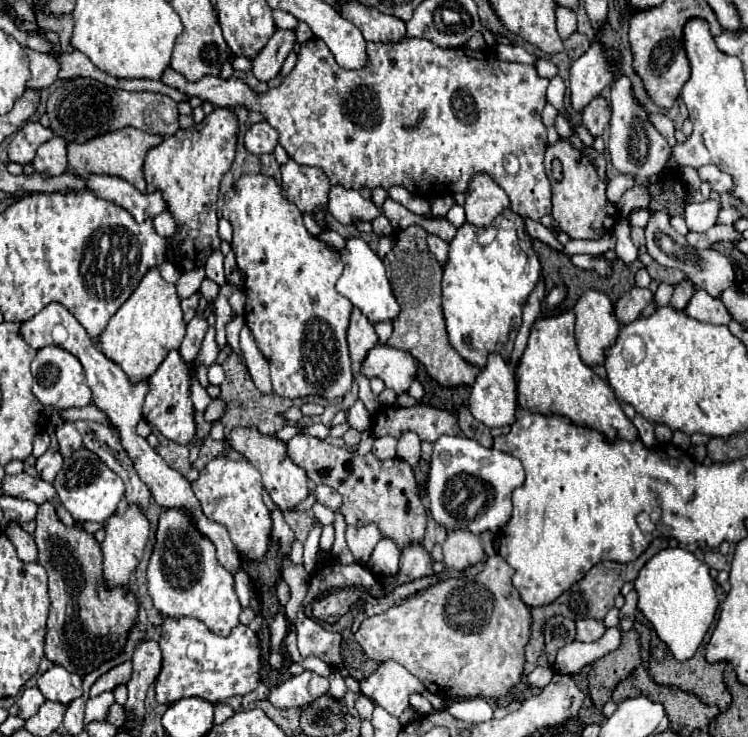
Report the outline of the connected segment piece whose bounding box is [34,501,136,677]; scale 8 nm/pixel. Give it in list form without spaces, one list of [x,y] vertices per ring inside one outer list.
[[[44,501],[42,505],[38,505],[34,541],[38,545],[38,563],[48,573],[50,617],[48,617],[48,631],[46,631],[46,657],[56,665],[66,667],[70,673],[78,673],[80,677],[84,677],[86,673],[102,665],[106,659],[112,659],[122,651],[126,643],[126,629],[130,629],[130,621],[134,621],[136,597],[134,593],[122,587],[112,591],[104,589],[100,545],[94,541],[94,535],[86,533],[82,527],[66,527],[56,515],[54,501]]]

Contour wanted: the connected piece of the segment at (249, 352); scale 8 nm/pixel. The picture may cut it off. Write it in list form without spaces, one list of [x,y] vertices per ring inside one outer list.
[[[244,325],[240,331],[240,349],[248,367],[248,373],[258,387],[260,393],[270,395],[272,393],[272,383],[270,383],[270,371],[268,371],[268,361],[262,357],[260,349],[256,347],[256,341],[250,333],[250,329]]]

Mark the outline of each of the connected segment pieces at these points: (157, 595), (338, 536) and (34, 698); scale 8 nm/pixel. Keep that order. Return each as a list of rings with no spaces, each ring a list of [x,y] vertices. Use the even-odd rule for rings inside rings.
[[[162,509],[160,519],[158,519],[158,529],[156,529],[156,543],[154,543],[154,551],[152,551],[146,575],[148,575],[148,593],[154,601],[154,607],[164,617],[174,617],[174,619],[196,617],[210,631],[214,631],[216,635],[224,635],[224,637],[238,625],[238,615],[242,607],[234,591],[234,577],[218,563],[214,543],[198,531],[196,523],[192,521],[186,509]]]
[[[335,513],[335,540],[334,547],[332,547],[332,555],[340,561],[342,565],[352,565],[358,563],[352,555],[352,551],[348,549],[345,541],[345,521],[341,513]]]
[[[32,687],[32,689],[24,689],[20,695],[18,695],[18,701],[8,709],[10,711],[10,715],[16,715],[16,717],[20,717],[20,719],[30,719],[30,717],[34,717],[36,713],[38,713],[38,709],[40,709],[40,705],[44,703],[46,699],[44,699],[44,695],[40,693],[40,689],[38,687]]]

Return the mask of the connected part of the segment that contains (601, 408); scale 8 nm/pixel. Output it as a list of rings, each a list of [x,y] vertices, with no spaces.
[[[566,309],[556,315],[540,317],[530,329],[526,351],[516,369],[518,377],[518,403],[534,413],[564,415],[576,425],[592,427],[604,433],[608,439],[620,437],[634,441],[638,437],[636,427],[624,415],[610,385],[600,379],[578,355],[574,339],[574,313]]]

